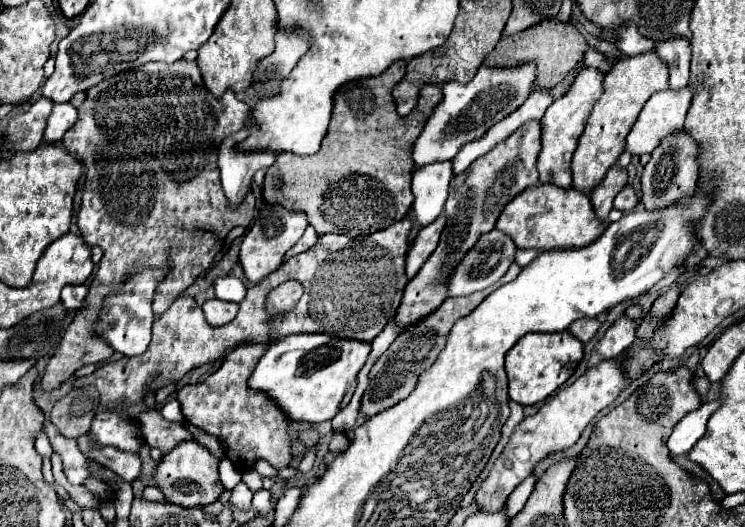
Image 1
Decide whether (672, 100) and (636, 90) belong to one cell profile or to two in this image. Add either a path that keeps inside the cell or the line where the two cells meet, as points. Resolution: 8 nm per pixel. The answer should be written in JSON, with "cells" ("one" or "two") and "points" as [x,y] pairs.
{"cells":"two","points":[[624,152],[624,138],[627,138],[631,127],[639,118],[645,103],[651,98],[651,95],[669,88]]}

